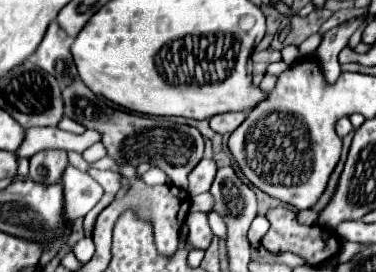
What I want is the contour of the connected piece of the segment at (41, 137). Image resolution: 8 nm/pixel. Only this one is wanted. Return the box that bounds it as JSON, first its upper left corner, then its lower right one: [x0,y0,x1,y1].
[17,127,101,157]

